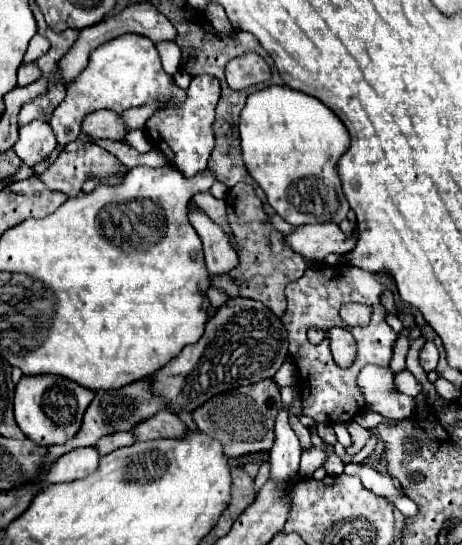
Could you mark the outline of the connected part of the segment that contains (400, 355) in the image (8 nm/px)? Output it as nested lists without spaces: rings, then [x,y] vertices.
[[[400,335],[395,343],[393,356],[389,365],[394,375],[396,374],[396,372],[399,372],[405,368],[409,347],[409,338]]]

